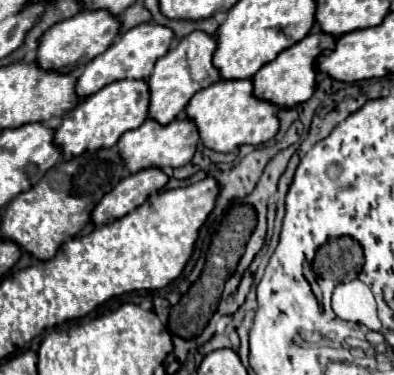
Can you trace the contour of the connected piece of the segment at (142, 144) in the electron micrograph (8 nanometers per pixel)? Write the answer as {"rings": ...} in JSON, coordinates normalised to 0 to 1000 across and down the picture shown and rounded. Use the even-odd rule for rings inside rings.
{"rings":[[[457,312],[426,333],[406,333],[391,317],[371,317],[350,344],[320,349],[305,365],[299,387],[305,387],[305,413],[320,429],[320,445],[335,461],[345,461],[345,456],[371,451],[371,445],[447,451],[447,445],[472,440],[492,419],[503,376],[508,376],[508,355],[497,344],[497,328],[482,312]]]}

